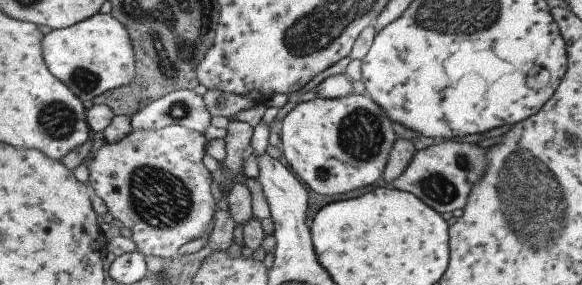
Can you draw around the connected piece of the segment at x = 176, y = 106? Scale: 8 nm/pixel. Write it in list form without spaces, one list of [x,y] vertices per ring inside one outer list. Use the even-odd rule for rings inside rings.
[[[180,89],[165,94],[130,116],[133,130],[158,130],[177,124],[202,133],[210,120],[201,95],[193,90]]]

